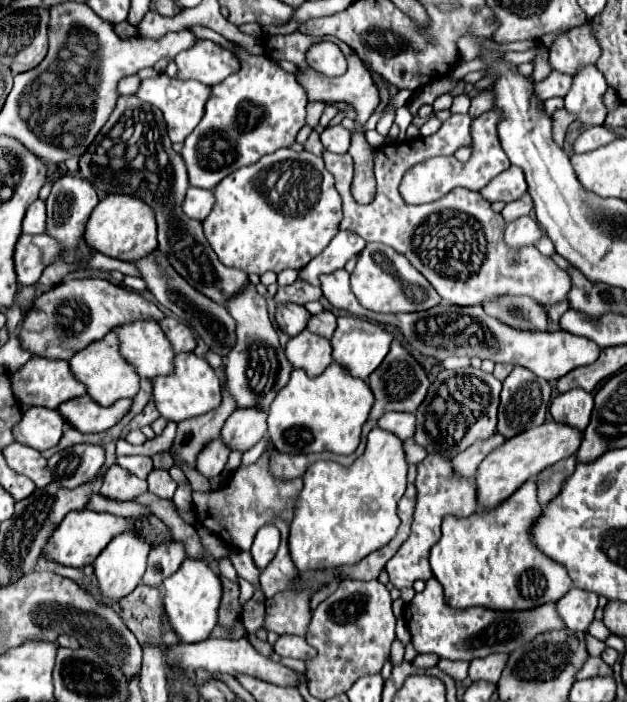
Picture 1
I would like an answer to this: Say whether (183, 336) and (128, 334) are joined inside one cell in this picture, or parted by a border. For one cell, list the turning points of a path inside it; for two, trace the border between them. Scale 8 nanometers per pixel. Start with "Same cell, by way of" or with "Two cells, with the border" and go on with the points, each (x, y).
Two cells, with the border (159, 322), (161, 329), (164, 331), (164, 334), (168, 337), (168, 340), (171, 341), (172, 348), (175, 350), (176, 354)

